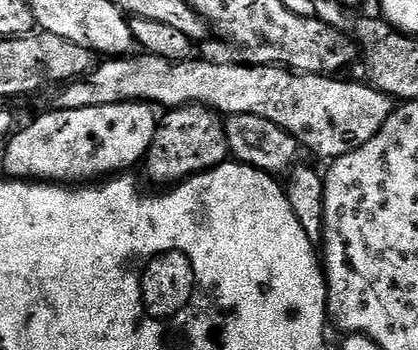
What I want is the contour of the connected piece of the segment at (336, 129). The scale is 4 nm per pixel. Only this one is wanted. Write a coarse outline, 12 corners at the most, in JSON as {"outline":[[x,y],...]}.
{"outline":[[109,57],[56,110],[147,103],[275,121],[332,161],[393,112],[360,81],[288,67]]}

